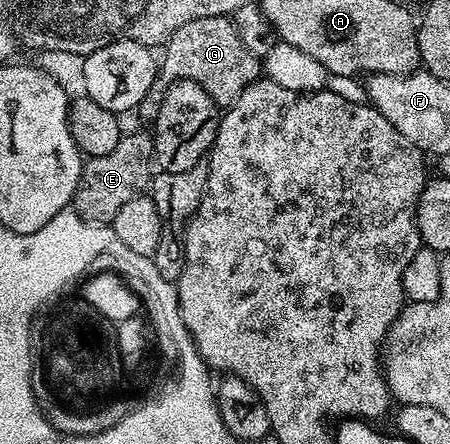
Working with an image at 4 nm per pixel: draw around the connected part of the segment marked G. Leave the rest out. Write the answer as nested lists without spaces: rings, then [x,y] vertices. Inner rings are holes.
[[[205,16],[196,18],[192,22],[184,22],[184,26],[177,28],[166,41],[164,51],[166,51],[166,57],[163,60],[161,57],[154,73],[152,86],[148,90],[148,94],[144,94],[144,98],[136,109],[136,115],[146,122],[153,122],[157,117],[160,104],[165,100],[166,91],[178,80],[191,80],[205,86],[218,84],[217,103],[229,106],[236,102],[236,98],[240,98],[240,94],[244,94],[244,90],[248,90],[248,86],[252,86],[263,75],[263,61],[256,54],[252,54],[252,50],[248,50],[248,46],[244,46],[244,42],[240,42],[240,34],[236,34],[236,26],[230,16]]]

